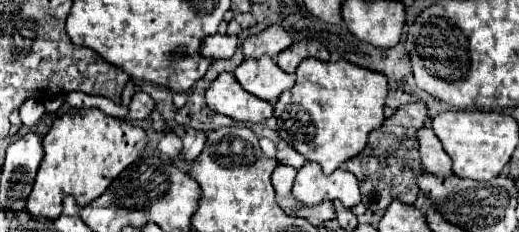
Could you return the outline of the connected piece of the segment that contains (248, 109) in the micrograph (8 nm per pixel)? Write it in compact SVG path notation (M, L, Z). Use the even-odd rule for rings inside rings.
M221 72L207 90L207 106L239 122L263 122L273 116L273 106L241 88L231 72Z

